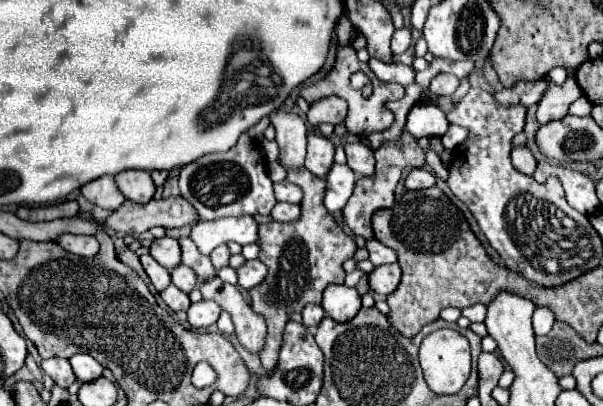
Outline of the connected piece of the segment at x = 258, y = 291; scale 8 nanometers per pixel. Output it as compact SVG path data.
M288 171L286 177L290 183L298 185L304 191L302 197L302 215L294 223L264 223L258 227L258 247L260 255L258 259L266 263L268 275L258 285L252 287L248 293L252 297L252 311L262 315L268 325L266 335L266 347L260 353L262 365L268 375L274 373L274 367L278 365L278 351L282 345L282 333L286 323L290 321L292 313L300 313L308 303L322 303L322 293L328 285L344 283L344 269L342 263L350 259L356 251L356 243L334 223L332 215L326 211L322 199L324 199L324 181L310 171Z

